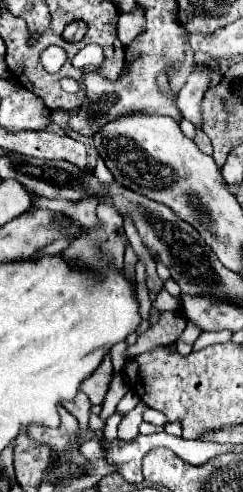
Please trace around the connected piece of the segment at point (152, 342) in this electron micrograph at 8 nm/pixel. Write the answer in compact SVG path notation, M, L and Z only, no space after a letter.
M163 312L161 320L157 324L153 324L145 334L141 334L137 338L135 346L127 348L127 354L129 354L129 357L135 358L135 356L139 356L147 350L155 350L157 346L167 346L181 336L185 326L187 326L187 320L185 320L183 314Z

